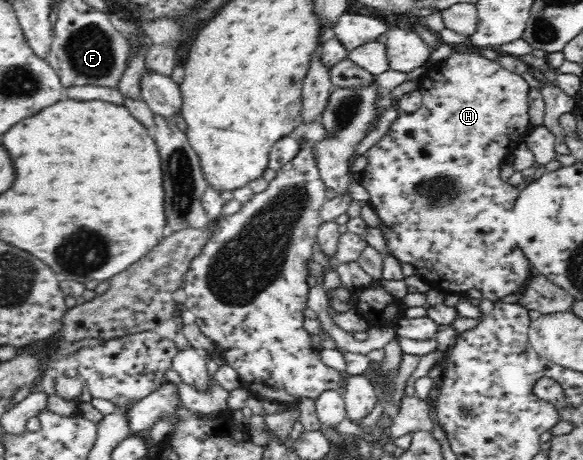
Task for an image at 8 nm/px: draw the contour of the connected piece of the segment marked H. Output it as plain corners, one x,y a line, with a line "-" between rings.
453,51
446,60
434,64
420,78
418,86
418,91
421,93
420,108
412,114
400,112
388,132
367,151
369,165
362,172
360,184
370,193
370,205
378,216
382,235
386,237
392,254
398,257
402,264
410,263
411,266
414,266
415,274
420,275
436,291
460,293
476,289
481,291
484,299
492,302
499,301
503,297
518,293
532,272
531,264
510,232
514,224
512,217
520,186
508,184
500,179
499,175
503,163
511,157
513,150
528,136
528,128
531,126
528,116
530,86
522,75
510,72
498,64
498,61
487,59
476,52

